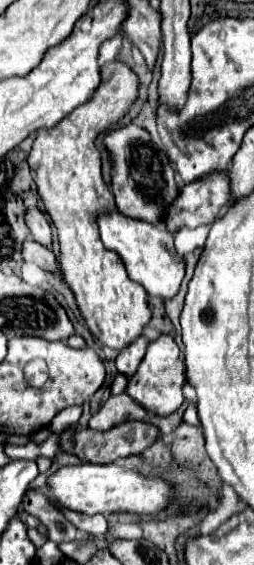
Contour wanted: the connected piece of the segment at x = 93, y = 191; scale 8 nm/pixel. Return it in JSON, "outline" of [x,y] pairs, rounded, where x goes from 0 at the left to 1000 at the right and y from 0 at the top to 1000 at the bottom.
{"outline":[[[472,108],[409,115],[394,136],[402,143],[354,179],[291,193],[291,200],[213,228],[150,232],[110,285],[150,345],[228,409],[244,451],[236,473],[291,519],[315,558],[402,611],[480,621],[559,593],[598,550],[583,547],[575,512],[504,490],[480,458],[409,437],[386,398],[370,398],[370,370],[457,370],[449,349],[402,317],[394,267],[378,264],[370,246],[488,207],[512,182],[535,175],[543,136]]]}

